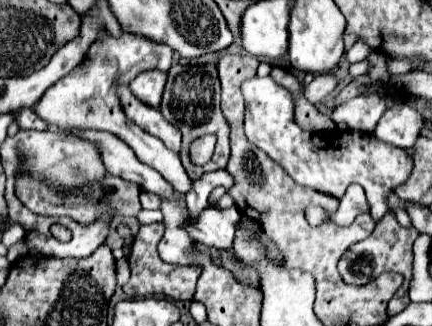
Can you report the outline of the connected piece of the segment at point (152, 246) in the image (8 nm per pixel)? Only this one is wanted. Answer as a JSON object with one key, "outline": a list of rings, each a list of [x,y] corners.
{"outline":[[[151,223],[143,225],[139,233],[133,239],[131,253],[129,253],[129,267],[131,267],[131,279],[123,287],[123,291],[129,297],[149,297],[149,295],[165,295],[169,299],[191,299],[195,295],[195,283],[201,275],[199,267],[179,267],[179,265],[169,265],[159,259],[157,253],[157,243],[163,237],[163,225],[161,223]]]}

